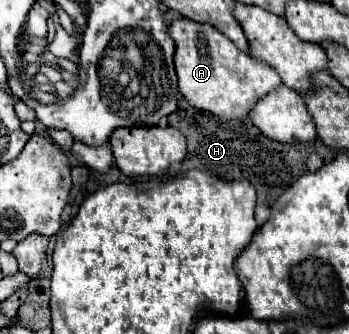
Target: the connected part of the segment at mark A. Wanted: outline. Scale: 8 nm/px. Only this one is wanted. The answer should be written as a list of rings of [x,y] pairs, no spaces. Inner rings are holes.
[[[179,19],[169,25],[169,35],[175,41],[175,71],[179,77],[181,95],[201,111],[217,111],[217,117],[241,121],[265,95],[283,85],[277,71],[265,63],[257,63],[251,55],[239,51],[231,39],[207,23]]]

